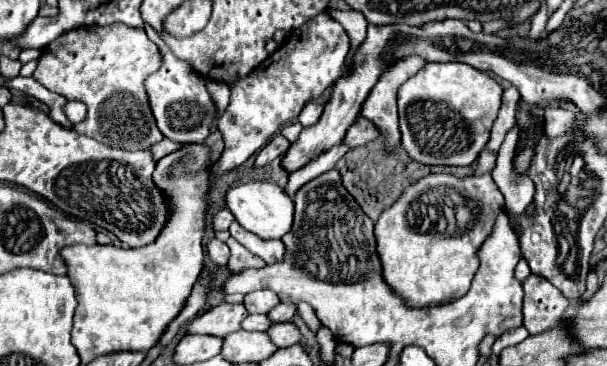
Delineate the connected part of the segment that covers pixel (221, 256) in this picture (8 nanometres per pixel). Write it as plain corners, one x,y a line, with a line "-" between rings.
214,238
214,240
208,244
208,254
210,254
212,262
216,262
216,264
220,264
220,266
226,266
226,264
228,264
228,258
230,258
230,248
228,248
224,242
220,242
220,240

